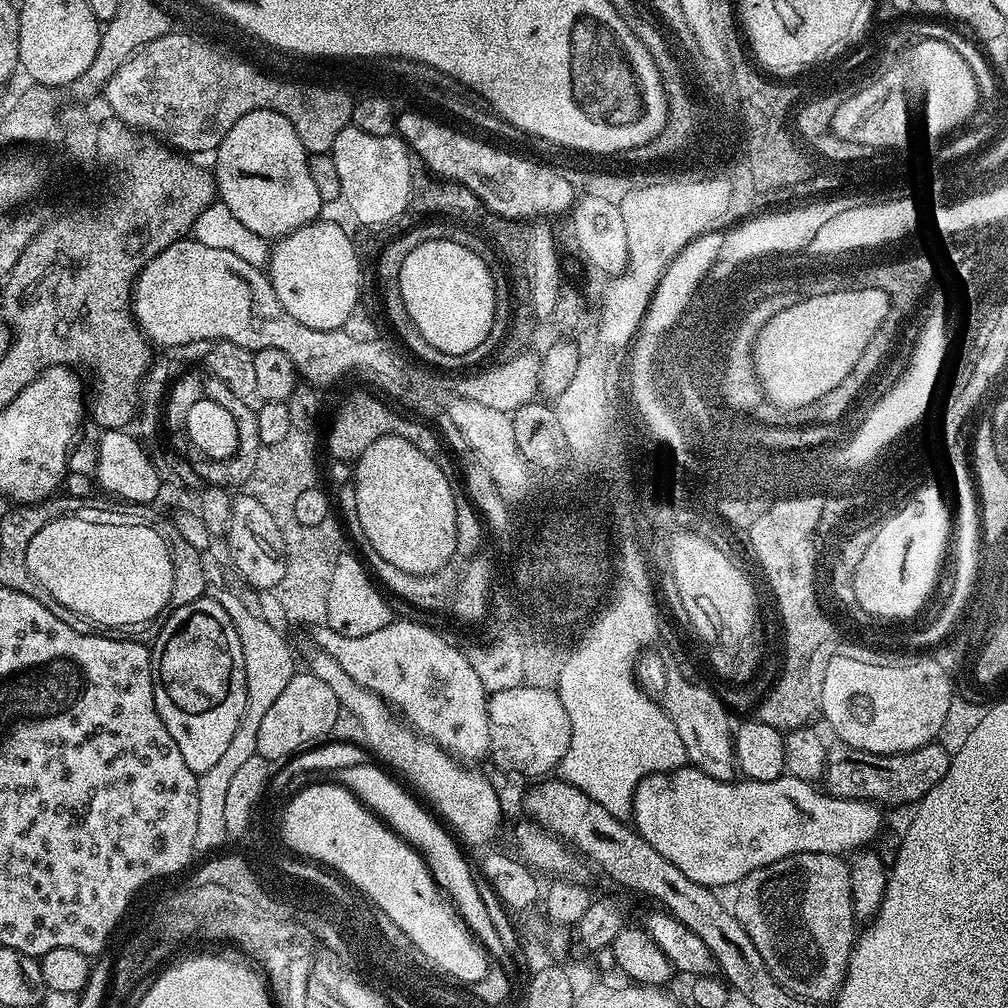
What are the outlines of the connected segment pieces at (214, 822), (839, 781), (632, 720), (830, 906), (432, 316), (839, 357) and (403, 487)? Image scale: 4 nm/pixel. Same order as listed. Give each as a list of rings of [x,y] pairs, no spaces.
[[[276,658],[274,674],[250,674],[246,672],[246,710],[242,714],[242,722],[238,722],[238,730],[234,730],[234,738],[230,738],[230,747],[224,751],[222,758],[218,758],[215,766],[210,770],[199,773],[198,776],[198,830],[194,833],[194,849],[197,853],[215,853],[215,848],[224,844],[224,839],[230,836],[230,829],[226,826],[226,793],[230,782],[246,758],[256,755],[258,746],[258,726],[262,726],[262,718],[274,706],[282,690],[290,683],[290,678],[298,671],[297,661],[294,658]]]
[[[836,742],[828,750],[822,788],[827,795],[839,800],[867,800],[877,806],[915,805],[931,788],[938,786],[942,778],[946,778],[946,770],[951,761],[950,753],[939,742],[894,754],[874,754],[851,748],[843,742]]]
[[[639,583],[624,584],[624,588],[619,588],[619,593],[615,596],[615,603],[604,611],[603,615],[593,615],[587,621],[588,629],[580,636],[580,641],[575,641],[572,653],[570,654],[570,662],[566,662],[566,666],[562,668],[562,678],[558,685],[558,693],[561,698],[562,706],[566,708],[567,714],[570,716],[570,726],[573,727],[573,736],[570,738],[569,749],[561,758],[558,767],[559,779],[565,780],[567,784],[572,784],[575,788],[581,788],[590,798],[594,798],[594,802],[598,802],[610,810],[610,814],[614,814],[618,819],[627,821],[632,815],[632,799],[636,793],[636,788],[645,780],[647,776],[653,776],[656,772],[673,772],[675,768],[683,768],[689,763],[688,751],[686,746],[682,746],[682,738],[678,738],[678,730],[672,725],[672,717],[664,711],[663,707],[653,697],[645,696],[640,685],[637,684],[635,678],[637,657],[645,651],[646,646],[651,645],[654,641],[653,633],[653,607],[648,601],[648,593]]]
[[[803,852],[770,862],[734,885],[736,901],[730,907],[736,913],[738,922],[750,934],[750,942],[758,946],[762,962],[770,970],[773,978],[783,986],[791,996],[801,1000],[831,1001],[839,992],[844,974],[848,970],[848,959],[858,935],[858,921],[851,902],[851,874],[849,865],[843,864],[840,856]]]
[[[436,240],[414,246],[400,267],[402,302],[422,338],[446,354],[467,357],[494,332],[497,281],[492,281],[489,261],[458,242]]]
[[[882,289],[846,290],[845,294],[830,296],[822,294],[818,300],[801,304],[801,308],[784,312],[779,319],[772,320],[764,335],[758,338],[756,360],[758,361],[759,387],[783,404],[804,404],[832,387],[840,377],[848,372],[852,363],[861,363],[862,354],[869,351],[875,330],[889,319],[890,297]]]
[[[389,434],[379,436],[366,450],[360,453],[355,461],[356,484],[354,495],[356,500],[357,521],[364,523],[368,536],[376,548],[390,542],[384,538],[392,538],[394,534],[418,534],[418,518],[420,526],[458,526],[456,516],[456,500],[452,497],[452,484],[444,477],[444,472],[423,452],[420,444],[411,444],[406,438]]]

